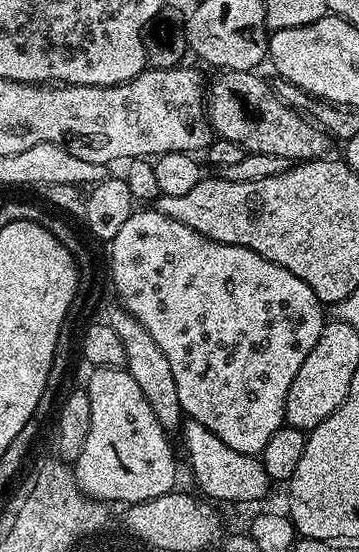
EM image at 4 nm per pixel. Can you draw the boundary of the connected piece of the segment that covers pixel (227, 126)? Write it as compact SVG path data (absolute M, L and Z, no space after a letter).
M218 70L214 75L217 76L207 87L207 114L209 124L220 138L239 145L251 155L270 155L290 161L324 159L330 154L329 132L287 106L257 73Z

